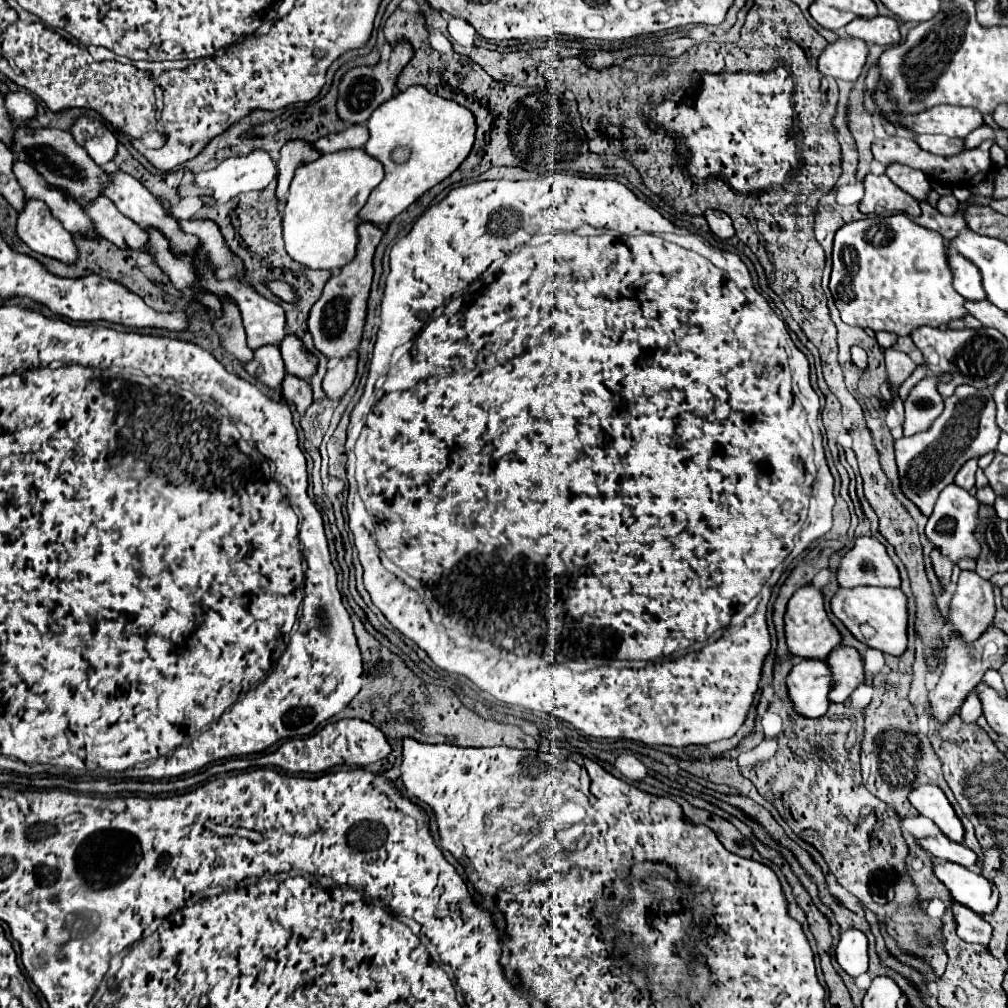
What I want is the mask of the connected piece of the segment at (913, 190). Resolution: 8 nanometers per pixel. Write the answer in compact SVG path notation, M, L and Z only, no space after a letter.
M889 165L885 175L897 185L901 187L905 193L909 193L911 197L915 197L917 201L927 201L929 193L933 191L927 175L923 171L917 171L917 169L909 169L905 165Z

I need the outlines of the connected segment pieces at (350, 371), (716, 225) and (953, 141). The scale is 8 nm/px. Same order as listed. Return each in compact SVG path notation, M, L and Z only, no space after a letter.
M357 353L347 355L345 359L337 361L337 365L331 365L325 379L323 379L323 391L329 399L339 399L353 383L357 373Z
M707 211L707 213L705 213L705 219L707 219L711 231L713 231L717 237L721 237L721 239L731 239L731 237L735 235L735 227L733 227L729 215L725 215L725 213L721 213L721 211Z
M917 135L915 141L929 153L935 155L957 155L965 151L965 139L947 135Z

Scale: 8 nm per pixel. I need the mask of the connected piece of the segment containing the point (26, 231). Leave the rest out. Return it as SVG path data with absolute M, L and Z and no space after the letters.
M25 199L23 211L17 215L17 235L35 253L59 259L63 263L73 263L77 259L71 233L61 225L61 221L53 219L45 203L37 199Z

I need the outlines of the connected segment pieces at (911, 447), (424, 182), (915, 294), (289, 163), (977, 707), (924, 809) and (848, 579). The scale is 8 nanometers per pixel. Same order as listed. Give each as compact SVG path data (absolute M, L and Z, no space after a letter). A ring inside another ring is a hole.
M961 385L949 399L945 399L945 411L937 417L929 431L895 441L895 457L903 493L925 515L931 515L939 493L955 479L965 461L997 449L1001 429L995 421L995 413L997 407L989 389L979 391L971 389L969 385Z
M411 85L375 109L367 121L367 129L371 137L365 145L365 151L383 163L385 177L371 191L359 219L385 227L395 215L407 209L433 185L449 177L467 159L475 141L477 125L469 109L455 101L431 95L423 85ZM397 147L407 147L411 151L405 163L395 163L391 159L391 153Z
M897 213L891 217L873 217L843 225L833 241L833 271L829 283L841 319L847 325L871 327L877 331L891 331L909 335L913 329L929 325L939 327L967 315L965 299L953 289L953 273L947 259L947 245L941 233L921 227L907 215Z
M289 139L283 147L281 147L281 159L277 163L277 179L279 179L279 185L277 185L277 197L279 197L279 203L281 203L281 209L283 209L283 203L285 203L285 195L287 195L287 189L291 185L291 179L293 179L293 171L301 165L301 163L309 163L309 161L315 161L317 157L321 157L321 153L313 147L313 143L305 141L305 139Z
M971 691L971 693L965 697L963 705L961 705L961 719L965 719L967 723L971 723L971 721L977 721L981 713L983 713L983 707L981 707L979 693L977 693L977 691Z
M921 785L921 787L917 787L915 791L909 793L909 801L921 815L933 819L937 823L937 827L941 827L941 831L949 839L953 839L957 843L965 841L963 823L957 817L955 809L951 807L951 803L945 797L945 793L939 787L935 787L935 785Z
M875 537L855 539L853 549L841 559L837 581L841 587L877 585L877 587L899 587L899 569L889 557L883 543Z

